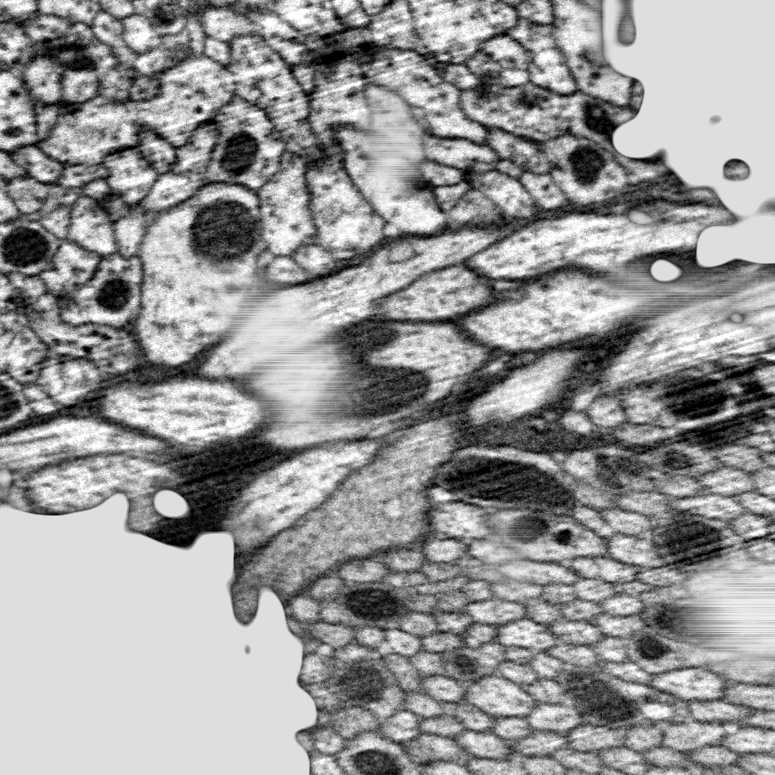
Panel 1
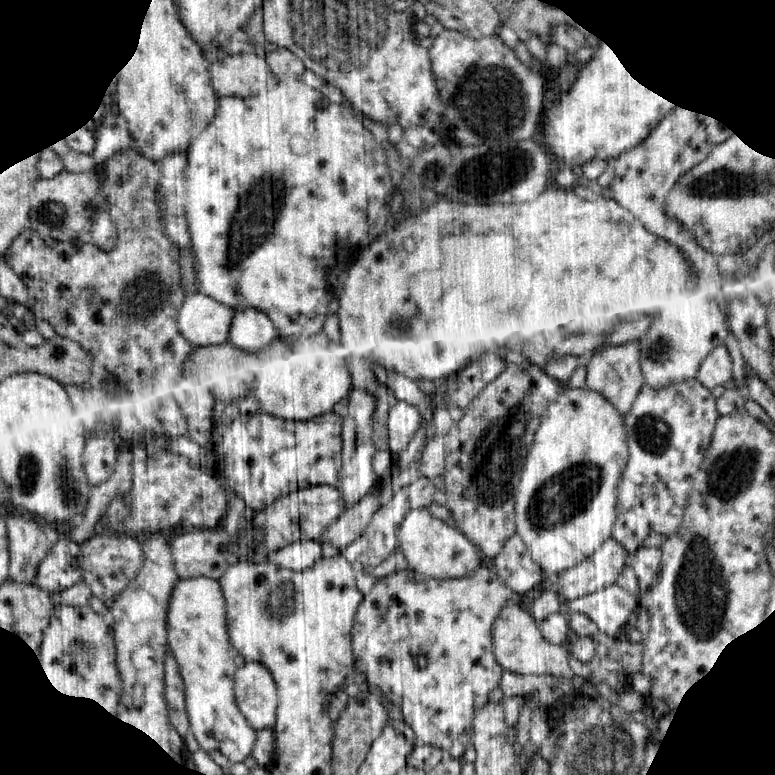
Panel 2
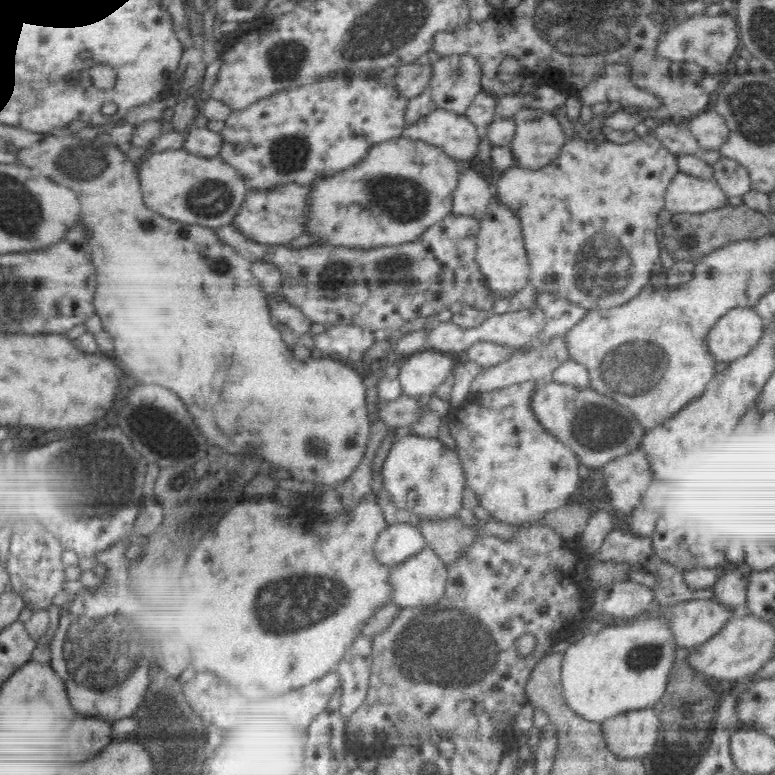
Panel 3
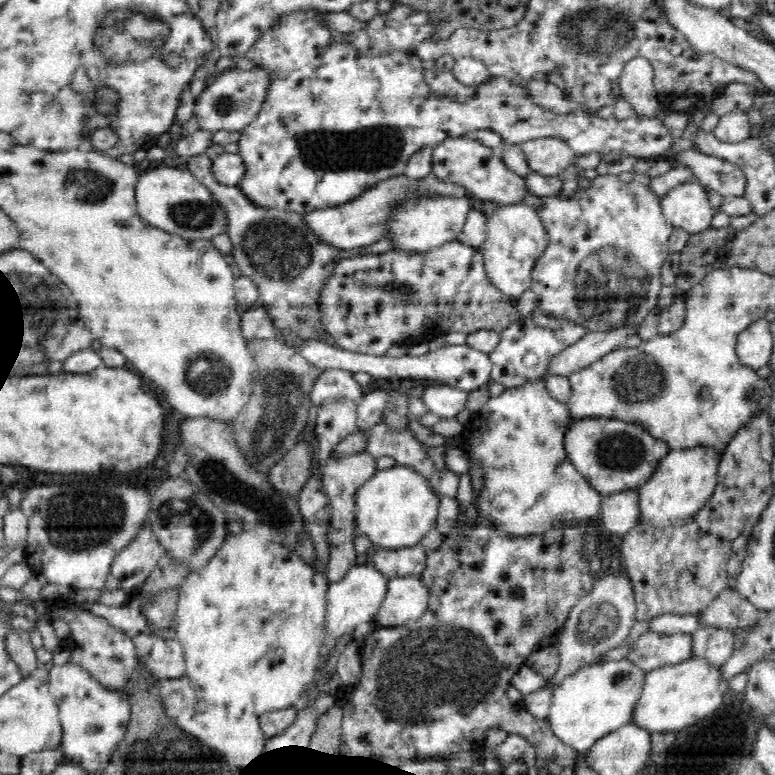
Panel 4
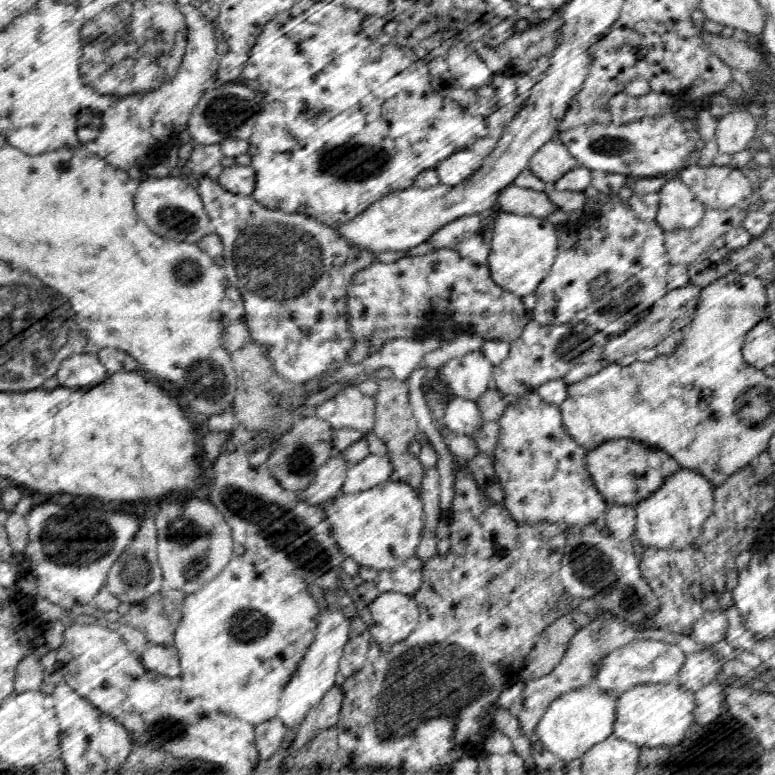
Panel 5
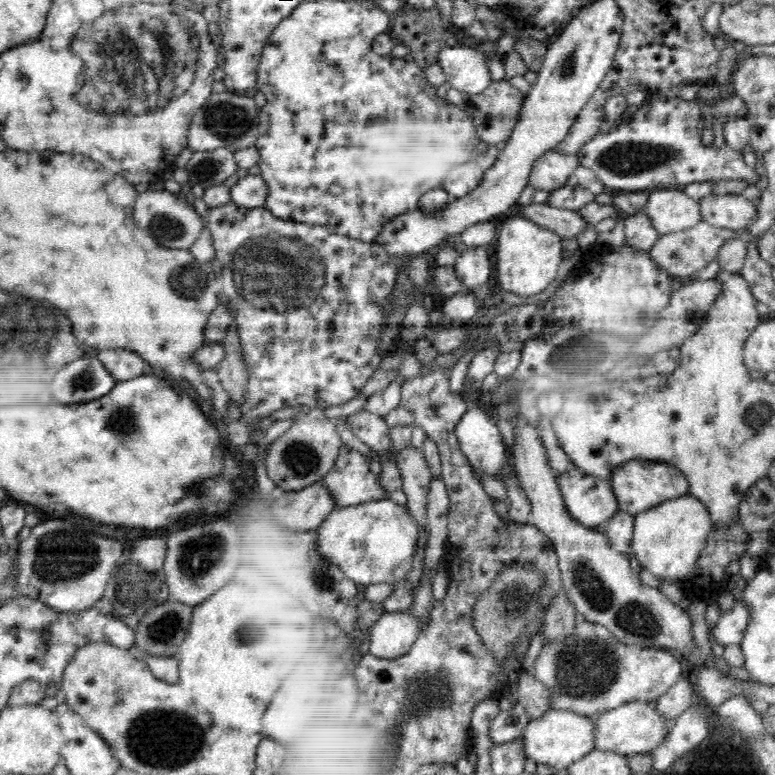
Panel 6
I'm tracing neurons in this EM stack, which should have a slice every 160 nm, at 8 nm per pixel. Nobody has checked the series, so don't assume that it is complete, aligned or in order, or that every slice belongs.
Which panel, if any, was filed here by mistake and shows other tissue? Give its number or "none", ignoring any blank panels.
1

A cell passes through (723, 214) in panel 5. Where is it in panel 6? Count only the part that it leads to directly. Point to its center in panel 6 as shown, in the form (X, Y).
(682, 254)

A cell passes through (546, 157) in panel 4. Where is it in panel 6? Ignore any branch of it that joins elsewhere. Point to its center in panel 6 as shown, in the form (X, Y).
(550, 172)

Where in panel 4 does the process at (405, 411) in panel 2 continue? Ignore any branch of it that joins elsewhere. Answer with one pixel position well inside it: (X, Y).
(445, 401)

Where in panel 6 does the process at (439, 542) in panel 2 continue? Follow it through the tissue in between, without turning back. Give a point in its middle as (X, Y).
(528, 257)

